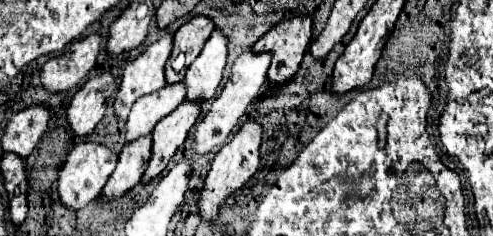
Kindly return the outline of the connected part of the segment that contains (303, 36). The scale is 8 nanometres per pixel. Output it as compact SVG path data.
M294 17L272 27L256 45L254 51L270 51L272 65L268 69L268 83L274 91L278 91L284 83L288 83L296 71L300 69L300 61L304 51L310 45L312 37L312 19L310 17Z

